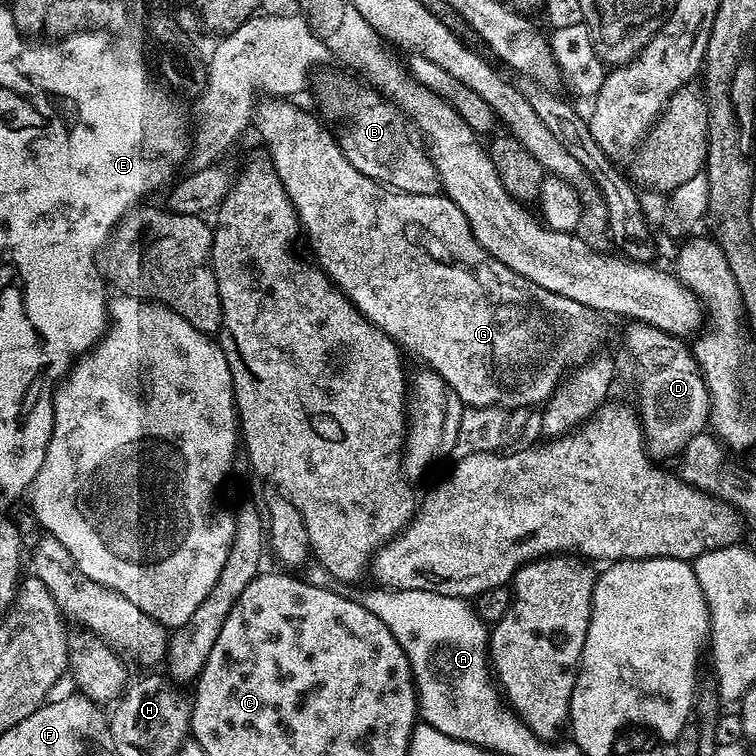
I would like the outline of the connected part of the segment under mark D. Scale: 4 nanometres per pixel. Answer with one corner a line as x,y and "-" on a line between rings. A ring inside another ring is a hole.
632,322
628,325
628,333
624,340
628,343
628,352
636,363
636,380
640,383
640,431
644,433
644,447
649,456
676,456
703,428
707,429
712,414
712,395
708,392
708,383
696,361
693,349
688,348
679,336
671,336
669,332
655,328
650,324

